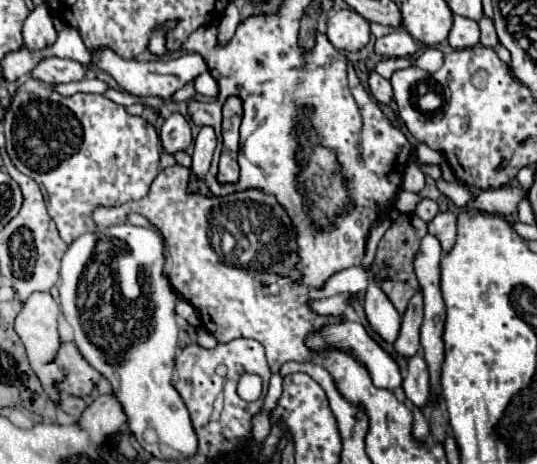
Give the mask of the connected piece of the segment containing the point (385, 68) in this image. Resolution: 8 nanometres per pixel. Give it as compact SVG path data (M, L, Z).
M384 58L384 60L380 60L376 66L374 66L374 70L380 74L380 76L384 76L384 78L390 78L398 68L404 68L404 66L412 66L412 64L418 64L418 60L416 62L412 62L410 58L406 60L398 60L398 58Z

